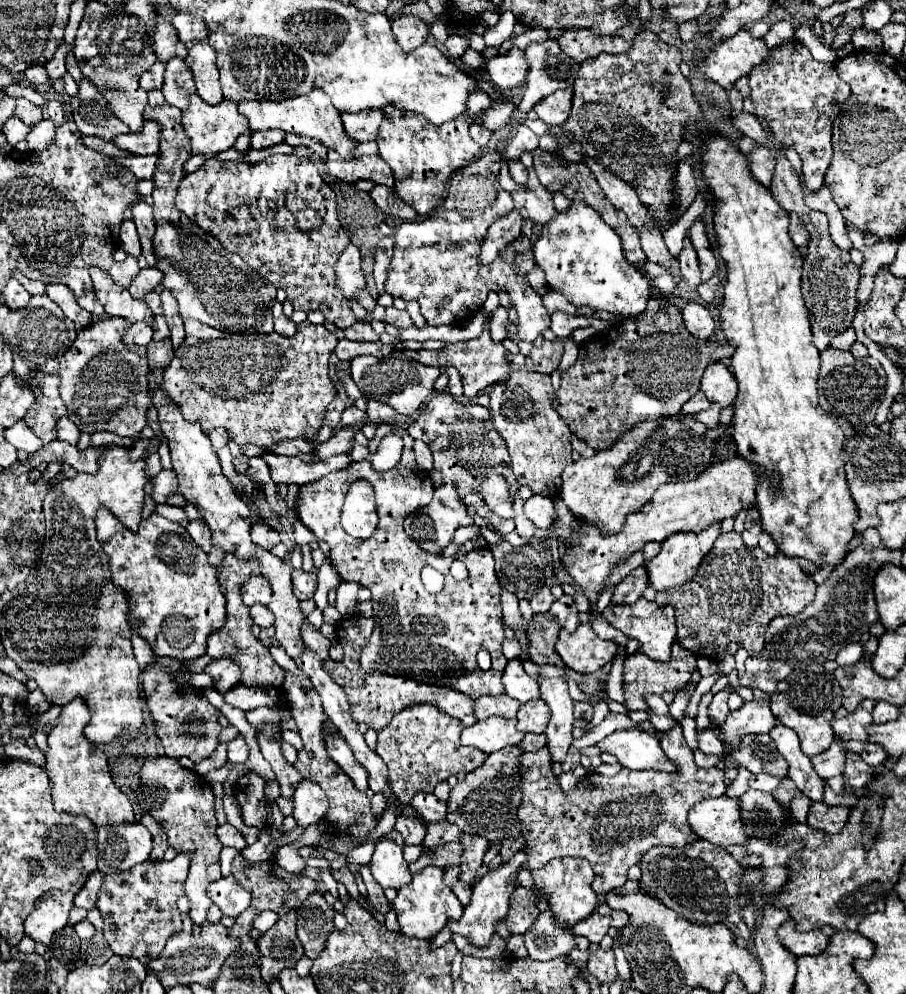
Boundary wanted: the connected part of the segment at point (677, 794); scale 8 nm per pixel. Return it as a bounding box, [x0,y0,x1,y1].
[517,724,725,894]

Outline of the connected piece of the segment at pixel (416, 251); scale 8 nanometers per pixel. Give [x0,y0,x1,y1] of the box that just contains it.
[385,152,549,342]

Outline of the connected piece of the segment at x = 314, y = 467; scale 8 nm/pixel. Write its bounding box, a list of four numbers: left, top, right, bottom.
[263,452,351,486]

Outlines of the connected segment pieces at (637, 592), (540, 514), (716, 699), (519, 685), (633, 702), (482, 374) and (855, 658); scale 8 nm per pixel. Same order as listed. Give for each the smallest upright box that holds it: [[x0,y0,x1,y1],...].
[[611,566,647,604],[525,496,553,528],[709,686,733,724],[503,658,539,704],[623,642,697,712],[404,322,511,398],[835,644,863,666]]

